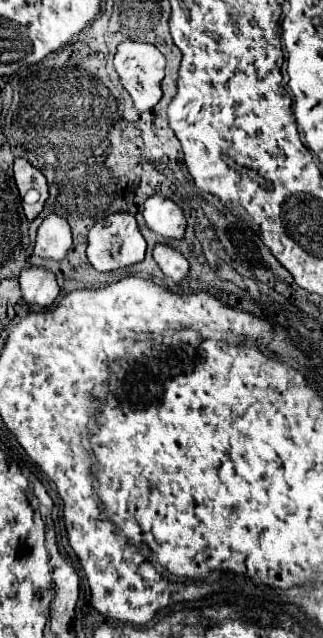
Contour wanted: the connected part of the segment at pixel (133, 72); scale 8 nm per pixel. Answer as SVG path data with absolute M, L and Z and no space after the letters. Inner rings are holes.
M125 40L117 46L115 60L113 60L115 72L119 74L119 84L131 94L133 104L139 112L151 110L159 100L161 100L161 80L163 80L163 70L165 70L165 56L153 46L145 42L133 42Z

